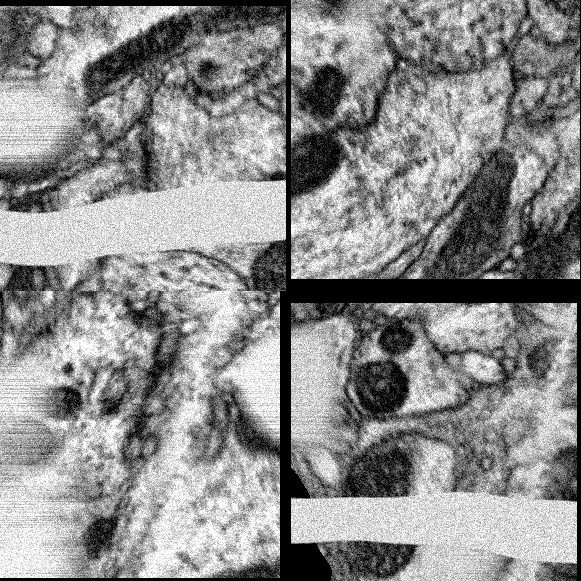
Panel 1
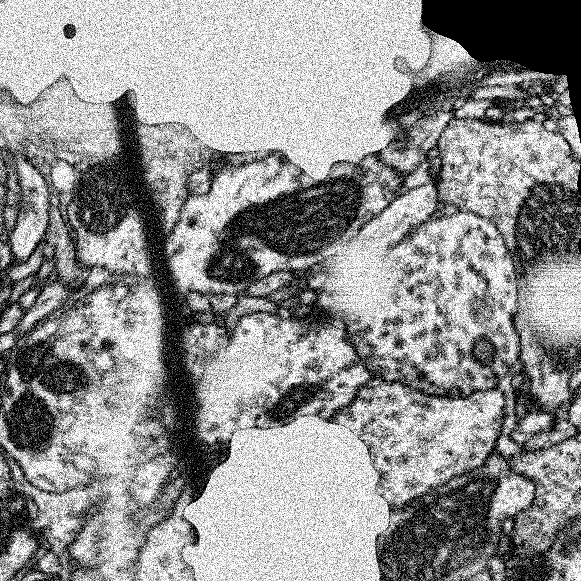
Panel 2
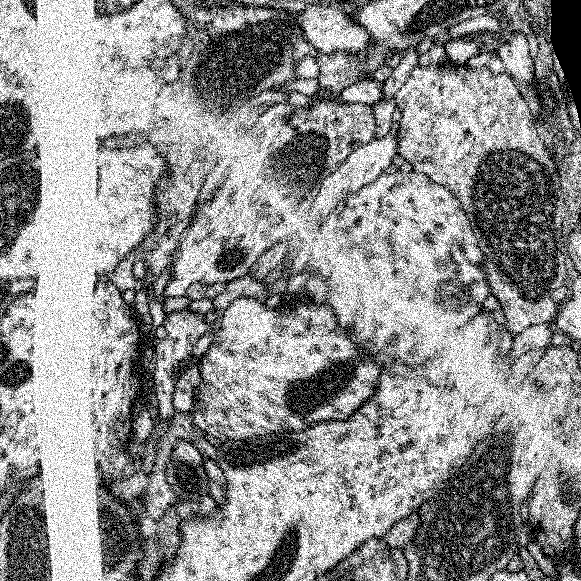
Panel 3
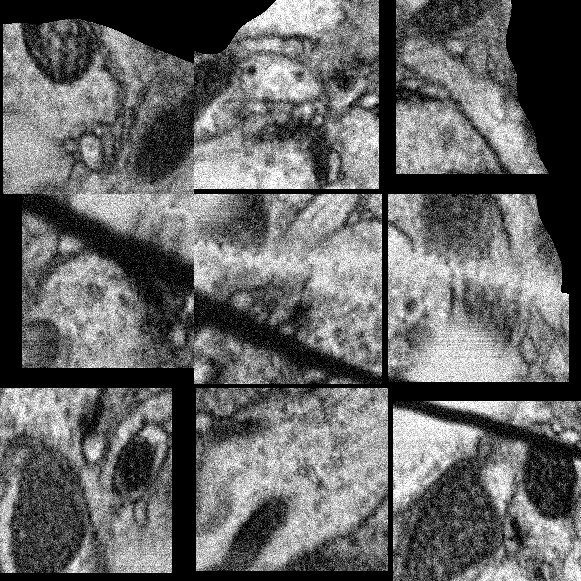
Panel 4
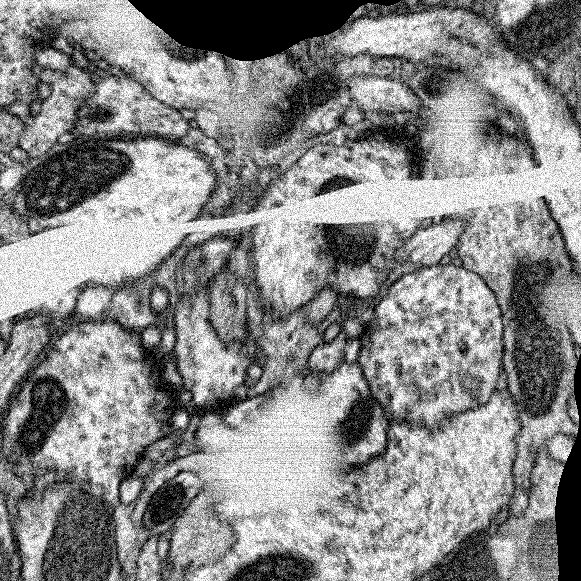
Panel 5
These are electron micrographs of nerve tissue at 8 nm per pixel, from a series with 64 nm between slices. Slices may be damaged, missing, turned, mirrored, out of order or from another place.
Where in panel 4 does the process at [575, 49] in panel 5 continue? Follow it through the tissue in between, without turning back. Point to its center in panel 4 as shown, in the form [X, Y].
[477, 57]

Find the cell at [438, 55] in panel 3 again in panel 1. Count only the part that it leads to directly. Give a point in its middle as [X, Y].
[178, 77]

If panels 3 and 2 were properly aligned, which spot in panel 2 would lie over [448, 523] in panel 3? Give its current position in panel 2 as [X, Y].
[409, 535]

